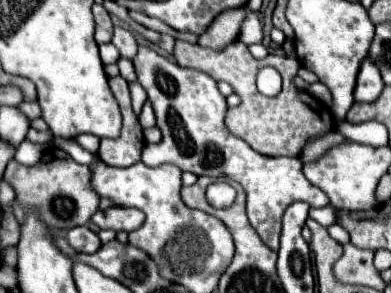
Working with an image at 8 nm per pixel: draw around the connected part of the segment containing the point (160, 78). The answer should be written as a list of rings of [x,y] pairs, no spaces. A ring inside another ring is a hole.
[[[140,46],[132,62],[138,82],[148,92],[156,112],[156,126],[162,130],[162,142],[148,144],[144,148],[144,164],[160,166],[170,162],[180,166],[180,170],[194,172],[196,176],[224,176],[240,182],[250,196],[250,206],[246,206],[248,220],[264,244],[272,250],[278,250],[282,214],[292,202],[306,200],[314,208],[330,206],[328,196],[306,180],[300,158],[264,156],[252,150],[242,138],[230,134],[224,124],[228,110],[226,98],[220,94],[216,80],[212,80],[208,74],[192,68],[180,68],[178,64],[144,46]]]

